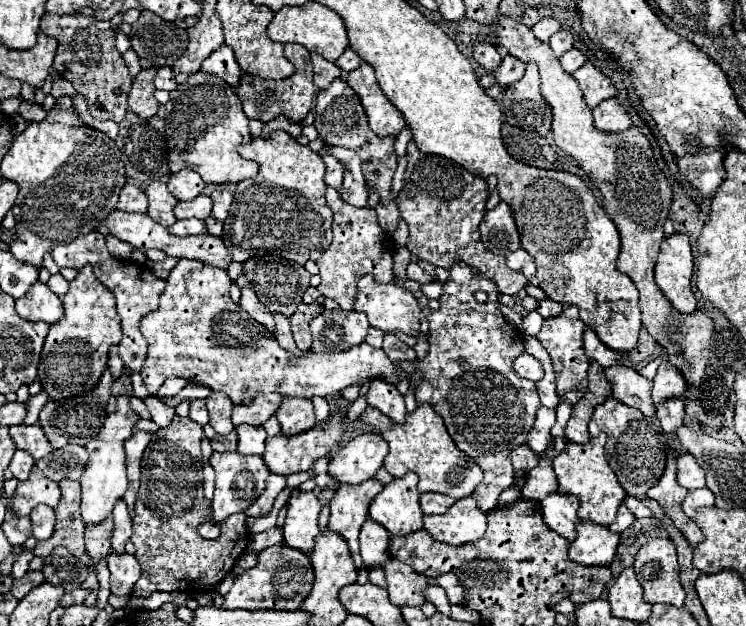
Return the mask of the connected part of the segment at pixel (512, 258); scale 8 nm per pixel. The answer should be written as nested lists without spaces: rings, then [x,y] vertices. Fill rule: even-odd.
[[[520,248],[520,250],[512,252],[506,258],[506,264],[508,264],[508,268],[512,268],[516,272],[522,272],[532,286],[538,286],[538,280],[536,280],[536,264],[534,264],[534,258],[526,250]]]

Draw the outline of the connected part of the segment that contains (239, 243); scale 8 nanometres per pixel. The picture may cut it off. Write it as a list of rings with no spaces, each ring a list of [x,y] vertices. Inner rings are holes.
[[[276,130],[268,138],[252,138],[248,144],[240,144],[238,154],[242,158],[258,162],[260,170],[254,178],[236,184],[234,202],[228,218],[224,220],[224,242],[234,262],[246,262],[254,254],[274,254],[286,260],[298,260],[306,264],[308,260],[318,260],[324,248],[332,242],[332,210],[326,206],[324,192],[324,160],[320,154],[312,152],[308,146],[298,144],[290,134]]]

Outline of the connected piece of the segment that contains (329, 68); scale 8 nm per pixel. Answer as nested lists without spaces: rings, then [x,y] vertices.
[[[312,54],[312,66],[314,66],[314,84],[320,90],[328,88],[330,82],[336,80],[336,78],[340,78],[340,74],[342,74],[340,68],[334,62],[328,62],[328,60],[324,60],[318,54]]]

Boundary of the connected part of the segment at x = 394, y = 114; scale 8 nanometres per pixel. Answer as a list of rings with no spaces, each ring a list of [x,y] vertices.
[[[362,64],[358,70],[348,72],[348,84],[358,94],[368,116],[368,126],[376,136],[398,136],[402,132],[406,122],[380,92],[380,86],[374,78],[374,68],[370,64]]]

